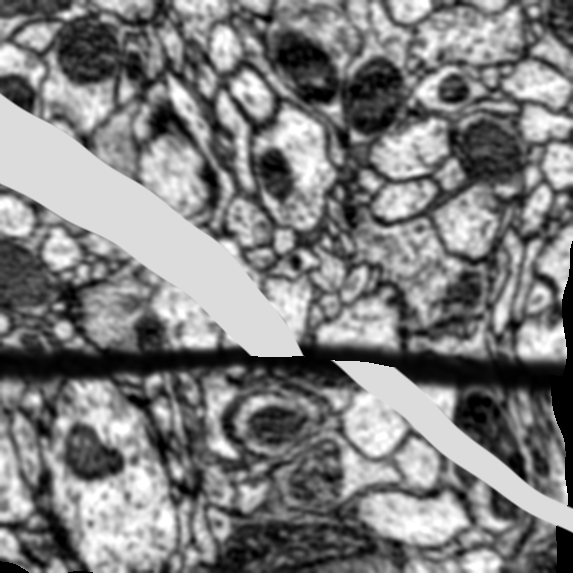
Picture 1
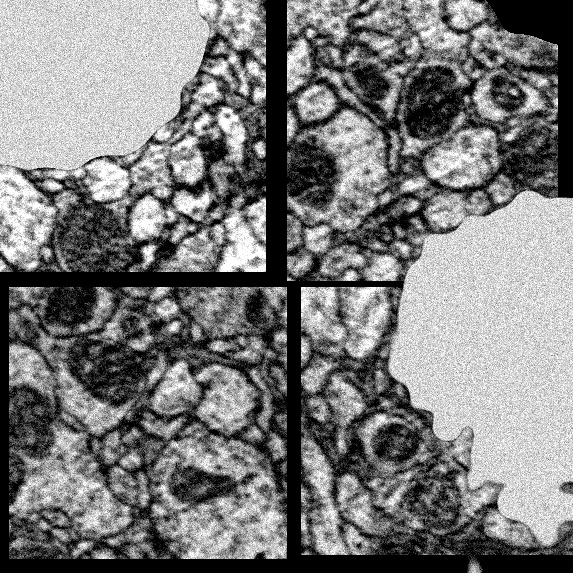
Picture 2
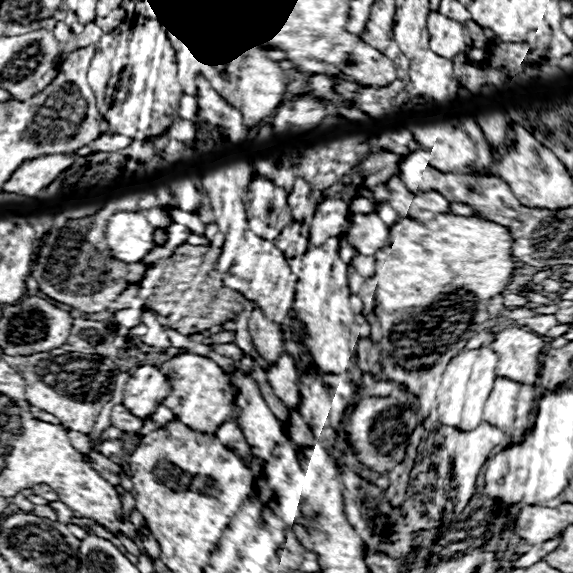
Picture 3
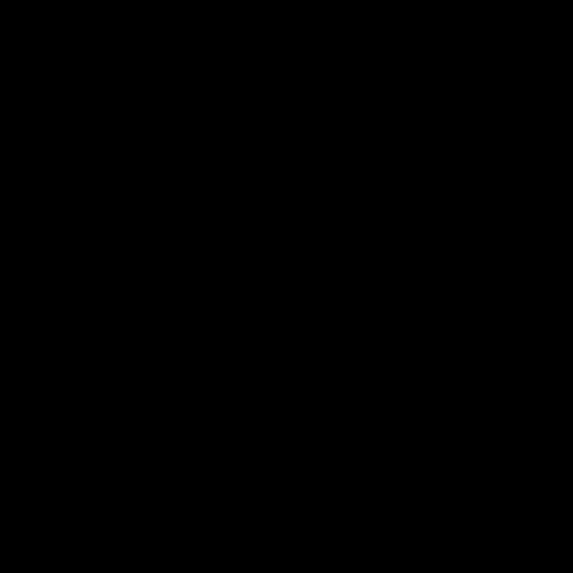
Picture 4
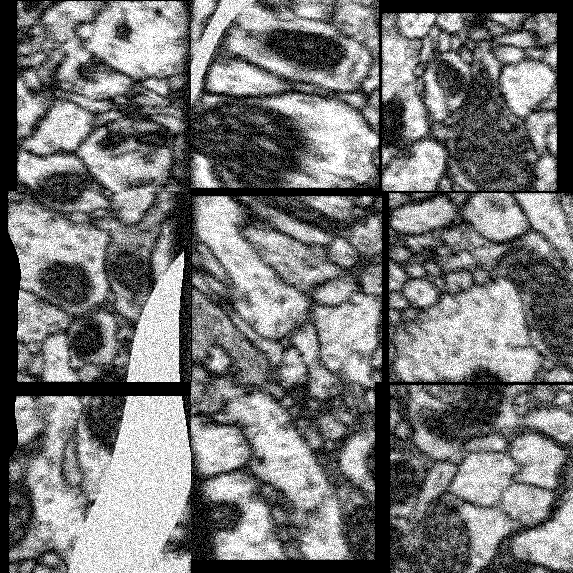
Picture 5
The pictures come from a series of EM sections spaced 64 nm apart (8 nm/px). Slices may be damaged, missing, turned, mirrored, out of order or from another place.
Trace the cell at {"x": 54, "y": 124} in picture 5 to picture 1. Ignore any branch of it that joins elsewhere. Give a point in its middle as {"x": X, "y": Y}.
{"x": 40, "y": 36}

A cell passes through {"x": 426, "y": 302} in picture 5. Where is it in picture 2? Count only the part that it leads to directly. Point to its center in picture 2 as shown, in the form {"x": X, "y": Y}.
{"x": 384, "y": 270}

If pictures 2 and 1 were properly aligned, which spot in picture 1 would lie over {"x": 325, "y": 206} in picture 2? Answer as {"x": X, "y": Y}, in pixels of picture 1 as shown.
{"x": 293, "y": 205}

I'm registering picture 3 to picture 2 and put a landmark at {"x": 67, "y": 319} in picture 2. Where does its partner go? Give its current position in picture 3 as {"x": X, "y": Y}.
{"x": 28, "y": 338}

